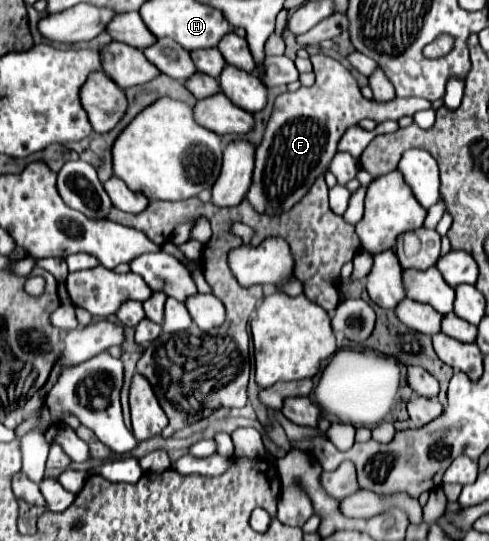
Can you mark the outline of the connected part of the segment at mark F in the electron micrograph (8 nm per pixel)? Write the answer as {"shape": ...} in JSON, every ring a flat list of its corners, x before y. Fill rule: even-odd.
{"shape":[[323,54,311,56,311,62,315,84,275,98,273,114,257,146,249,202,261,214,275,216,291,210,309,192,315,178,327,172,337,152,337,142,349,126,357,126,363,118,377,123,399,121,401,116,413,116,419,110,432,107,431,102,423,98,393,98,391,102,367,100,361,96,353,74,341,62]]}

